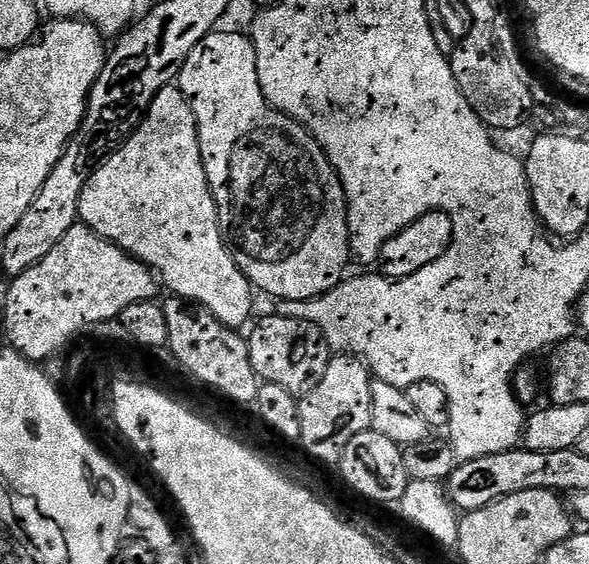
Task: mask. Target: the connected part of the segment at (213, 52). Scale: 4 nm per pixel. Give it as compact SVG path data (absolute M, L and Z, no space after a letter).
M214 30L206 34L187 54L187 62L183 62L181 73L177 75L176 83L179 85L183 95L189 100L191 110L195 114L197 133L199 134L199 146L203 158L203 170L207 174L209 189L213 195L213 201L217 207L217 221L221 223L221 235L229 251L233 253L239 270L249 279L250 284L258 293L266 292L274 296L277 302L283 300L313 300L317 296L330 292L334 286L346 279L345 267L350 267L349 234L347 218L347 202L345 191L341 185L341 179L336 170L331 166L327 154L319 146L319 142L299 122L295 122L287 114L275 110L267 102L263 90L259 86L259 74L257 73L257 59L255 58L255 46L248 35L241 32L221 32Z

